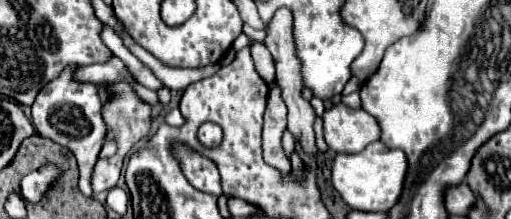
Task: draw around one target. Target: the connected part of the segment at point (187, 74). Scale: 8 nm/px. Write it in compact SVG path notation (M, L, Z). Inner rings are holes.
M119 22L119 30L121 30L121 40L123 44L129 48L131 54L135 54L147 68L151 68L151 72L169 88L169 90L185 90L189 84L201 80L201 78L207 78L211 76L213 72L219 70L219 64L211 64L211 66L205 66L205 68L169 68L169 66L163 66L155 56L151 56L147 50L143 50L127 32L125 28L121 26Z

